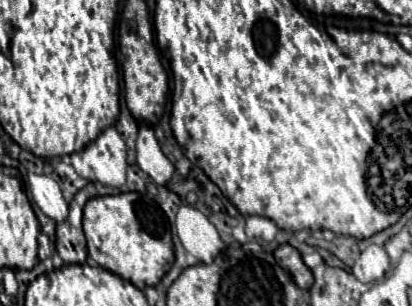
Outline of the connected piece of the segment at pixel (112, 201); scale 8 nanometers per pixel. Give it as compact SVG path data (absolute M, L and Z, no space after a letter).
M141 193L95 197L85 205L83 231L91 259L97 261L99 267L131 281L139 289L155 287L173 265L175 255L169 221L165 213L161 219L161 207Z

